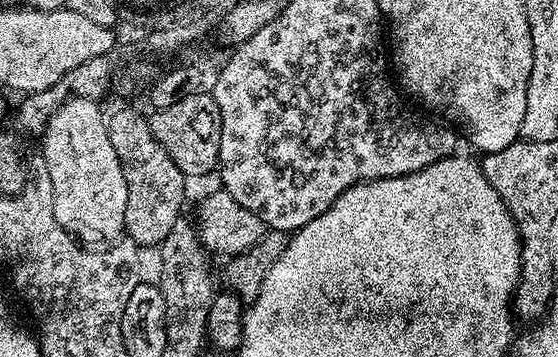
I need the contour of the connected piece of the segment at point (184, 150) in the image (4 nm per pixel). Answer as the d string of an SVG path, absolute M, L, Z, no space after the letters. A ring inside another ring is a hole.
M199 92L192 96L184 96L184 100L172 104L172 108L154 110L149 115L152 136L160 140L164 152L172 156L172 164L180 168L187 179L202 178L205 174L218 170L220 156L220 108L216 104L213 93Z

